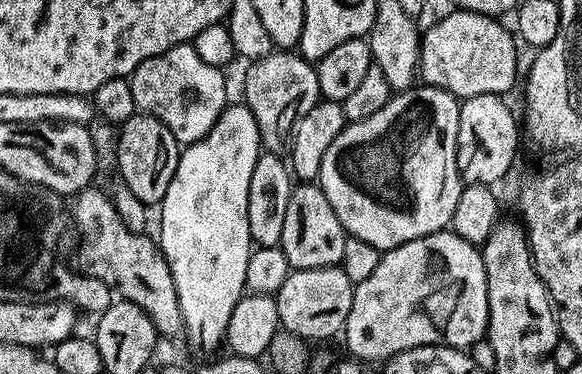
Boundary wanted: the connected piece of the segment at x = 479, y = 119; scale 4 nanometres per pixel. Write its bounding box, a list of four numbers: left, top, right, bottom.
[456,95,522,185]

